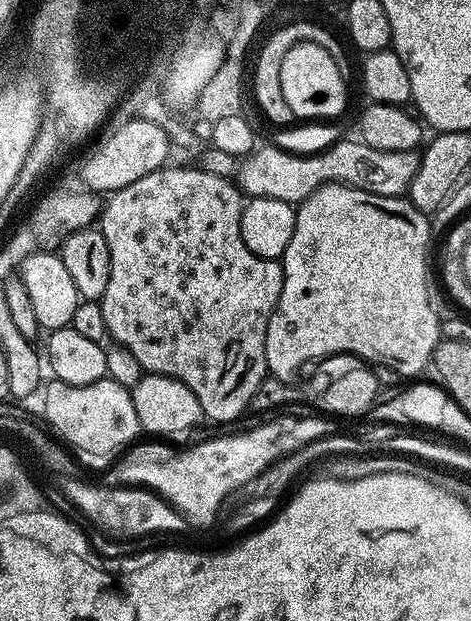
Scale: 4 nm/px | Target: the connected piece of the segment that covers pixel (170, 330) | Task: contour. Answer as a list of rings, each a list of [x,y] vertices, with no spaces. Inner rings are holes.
[[[171,166],[152,173],[135,183],[133,187],[125,187],[113,192],[105,200],[100,216],[100,230],[108,241],[110,250],[110,281],[108,289],[100,300],[104,309],[104,321],[108,321],[110,338],[119,348],[132,353],[136,361],[140,361],[143,372],[152,375],[167,375],[178,379],[192,393],[196,393],[196,401],[200,401],[200,409],[206,414],[207,420],[214,423],[230,423],[242,414],[247,414],[256,389],[260,389],[263,379],[267,378],[266,370],[266,334],[270,318],[278,307],[282,296],[282,265],[272,259],[261,259],[244,245],[244,237],[240,231],[244,196],[229,178],[213,175],[206,170],[187,169],[185,166]]]

